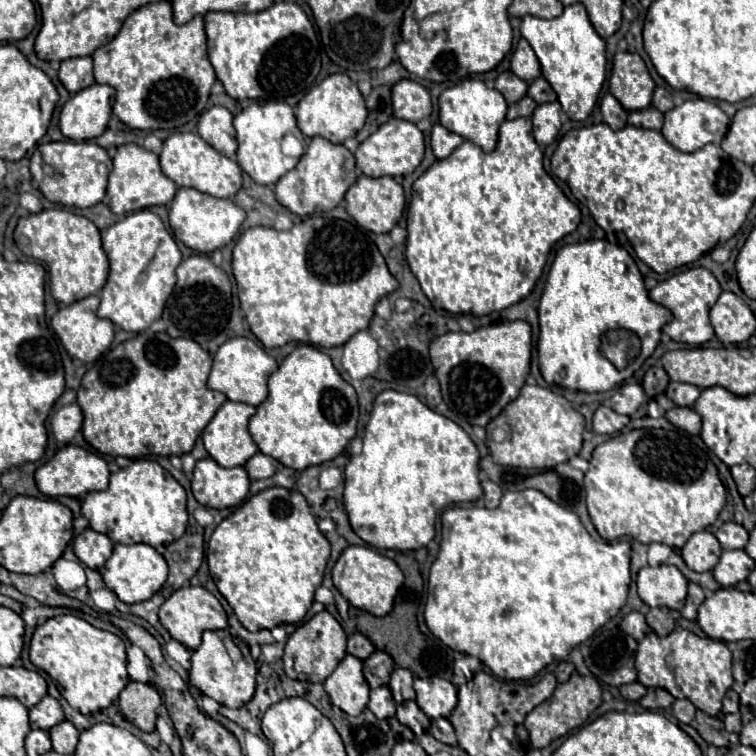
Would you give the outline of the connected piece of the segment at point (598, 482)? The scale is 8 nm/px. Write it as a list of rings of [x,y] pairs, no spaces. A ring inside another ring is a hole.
[[[631,430],[599,444],[584,474],[589,516],[605,540],[631,536],[641,544],[661,542],[681,550],[691,534],[711,526],[727,492],[705,450],[683,430]]]

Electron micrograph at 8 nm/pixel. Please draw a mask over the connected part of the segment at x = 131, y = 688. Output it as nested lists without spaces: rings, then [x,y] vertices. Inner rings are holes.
[[[129,682],[127,688],[119,694],[119,708],[123,716],[143,732],[155,730],[159,704],[161,698],[151,684]]]

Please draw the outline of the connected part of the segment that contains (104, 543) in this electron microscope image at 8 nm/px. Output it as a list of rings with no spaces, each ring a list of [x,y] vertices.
[[[87,528],[83,534],[79,534],[75,538],[73,550],[75,550],[75,556],[83,564],[87,564],[93,570],[99,570],[105,566],[107,558],[111,556],[113,542],[105,534],[99,534],[99,532]]]

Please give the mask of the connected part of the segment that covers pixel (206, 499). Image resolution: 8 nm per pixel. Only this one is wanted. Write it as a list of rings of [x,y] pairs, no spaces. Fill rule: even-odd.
[[[203,458],[193,470],[191,492],[207,508],[235,508],[247,498],[249,476],[241,466],[223,468],[213,458]]]

